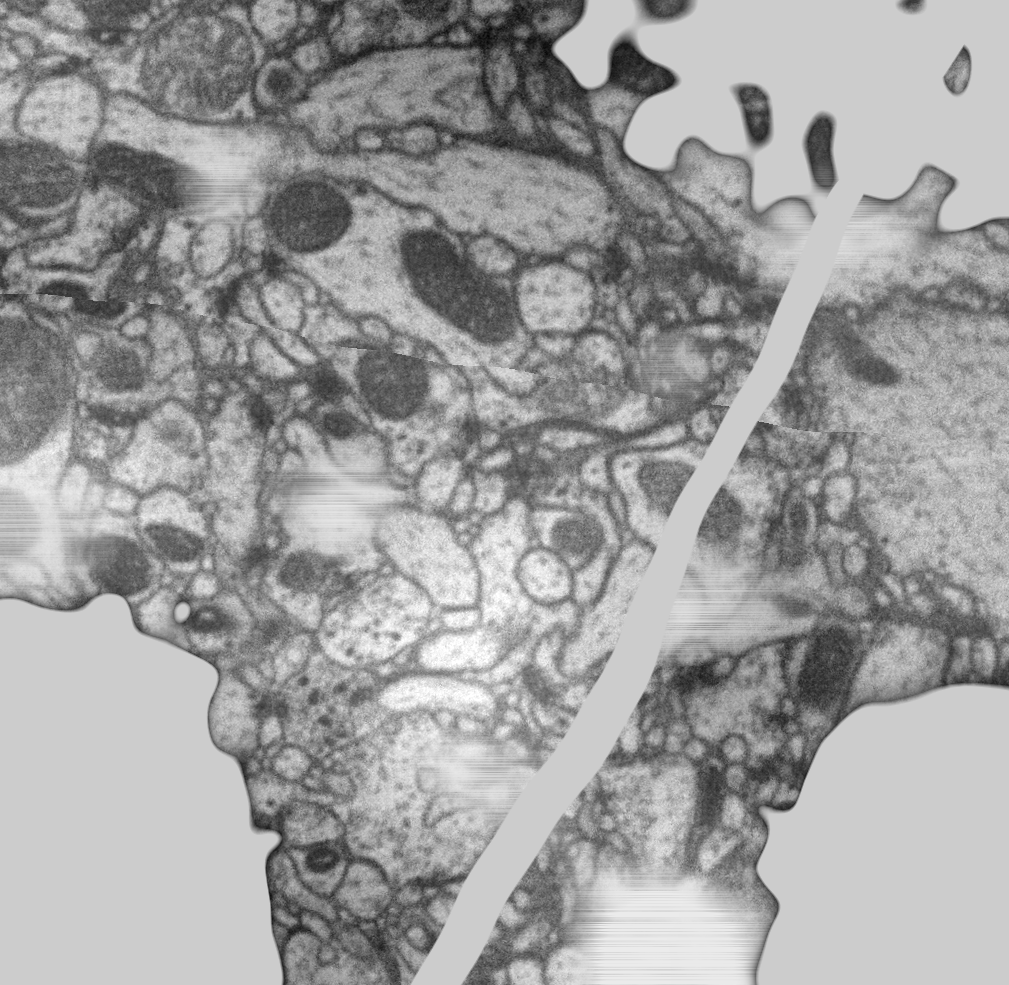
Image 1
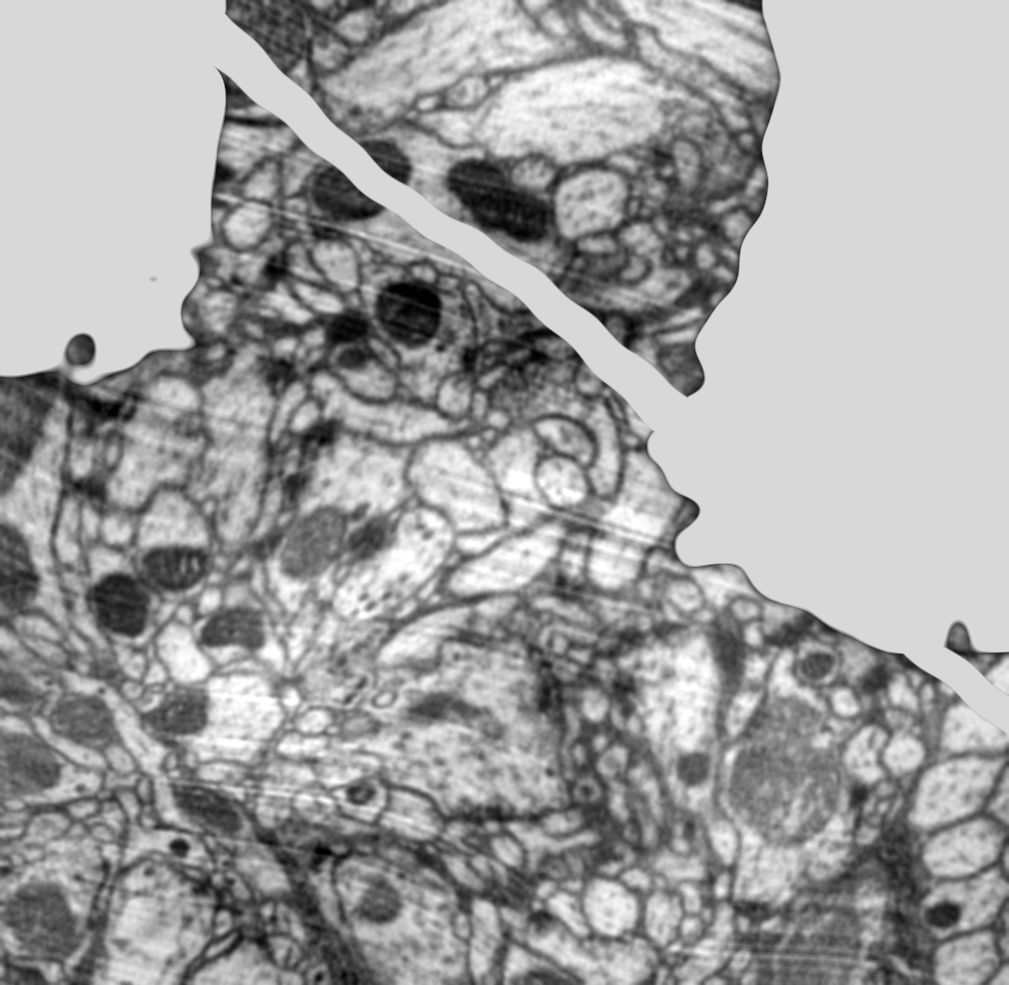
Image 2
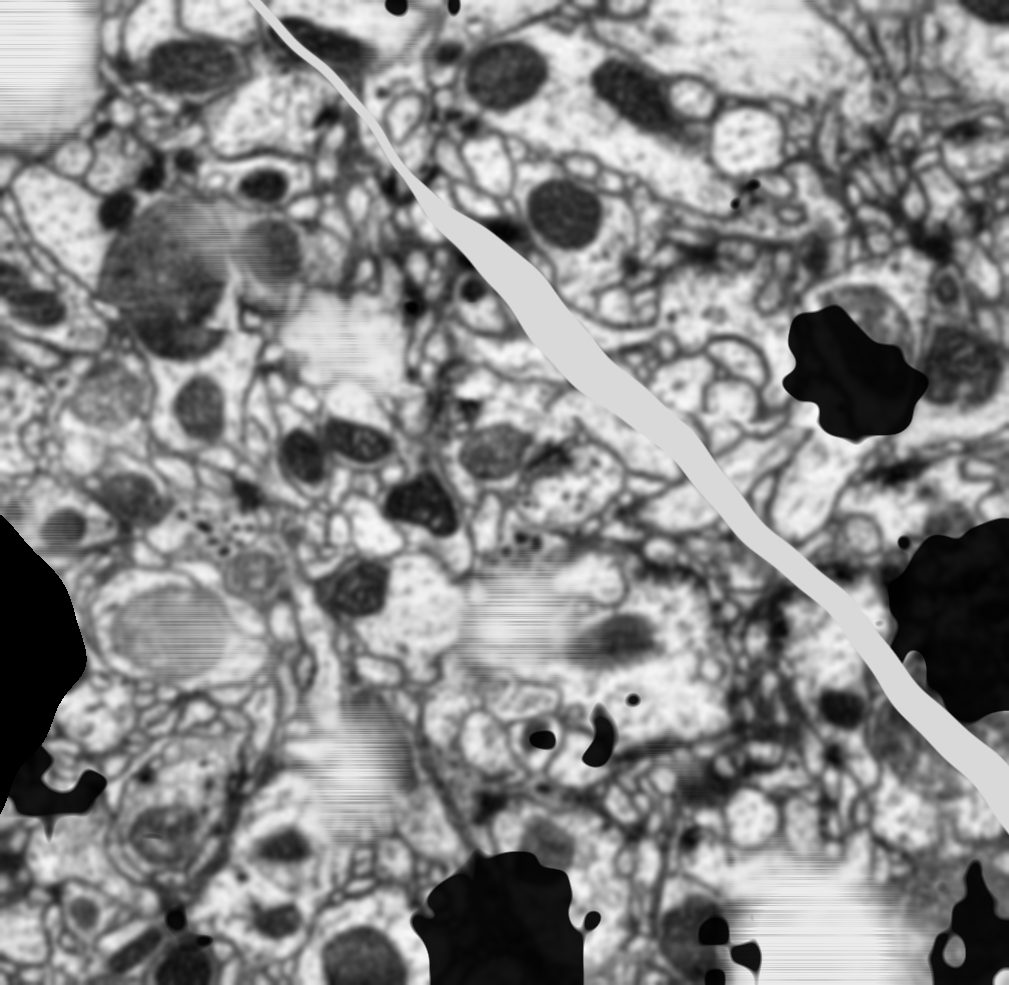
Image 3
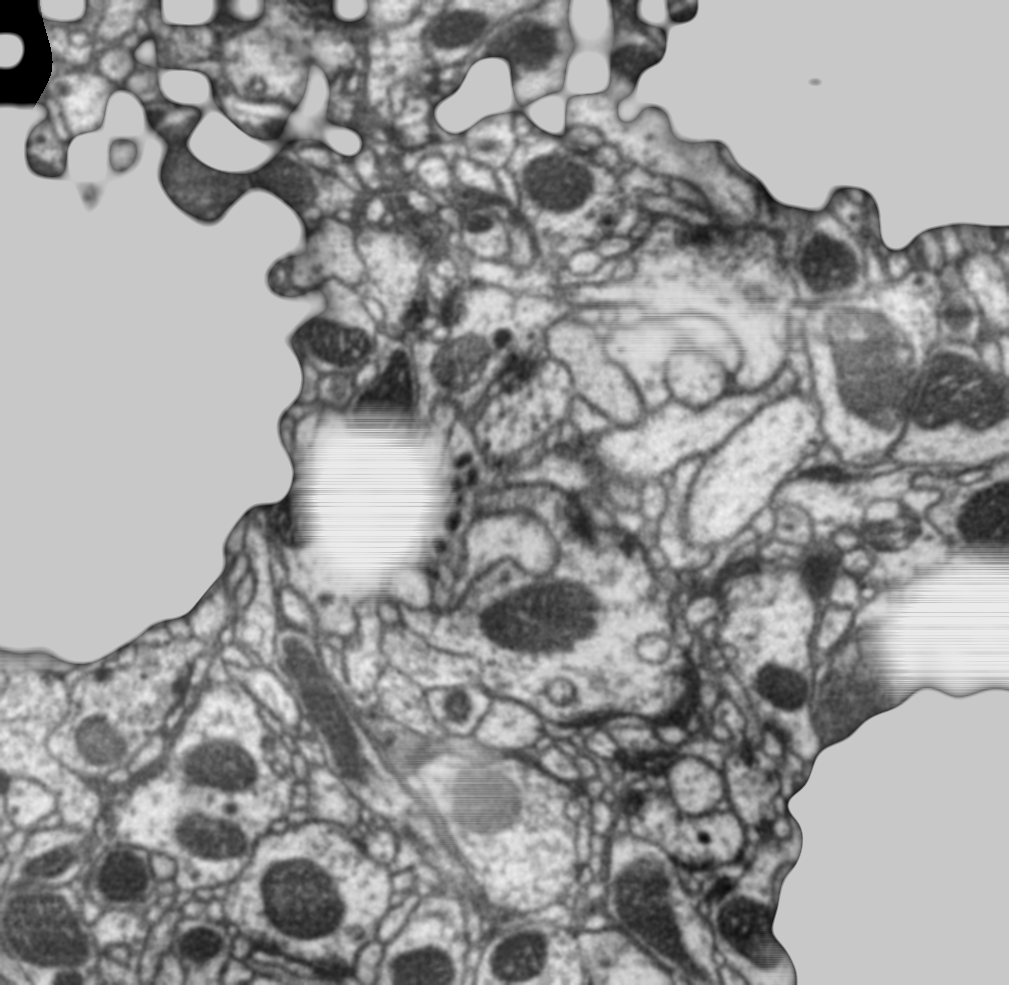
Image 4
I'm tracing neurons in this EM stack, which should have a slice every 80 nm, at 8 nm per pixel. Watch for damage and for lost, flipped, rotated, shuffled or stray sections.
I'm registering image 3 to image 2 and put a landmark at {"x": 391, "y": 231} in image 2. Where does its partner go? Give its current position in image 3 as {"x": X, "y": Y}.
{"x": 544, "y": 122}

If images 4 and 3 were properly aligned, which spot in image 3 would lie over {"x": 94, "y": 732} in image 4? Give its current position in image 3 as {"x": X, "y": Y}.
{"x": 146, "y": 833}

